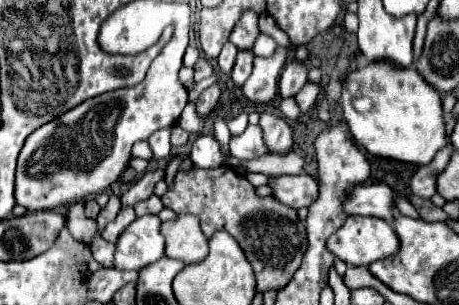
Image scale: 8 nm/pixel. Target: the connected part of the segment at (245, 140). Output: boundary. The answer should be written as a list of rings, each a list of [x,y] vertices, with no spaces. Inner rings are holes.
[[[249,126],[243,134],[233,136],[229,142],[229,152],[231,156],[239,160],[251,160],[267,154],[267,148],[263,144],[263,134],[259,126]]]

